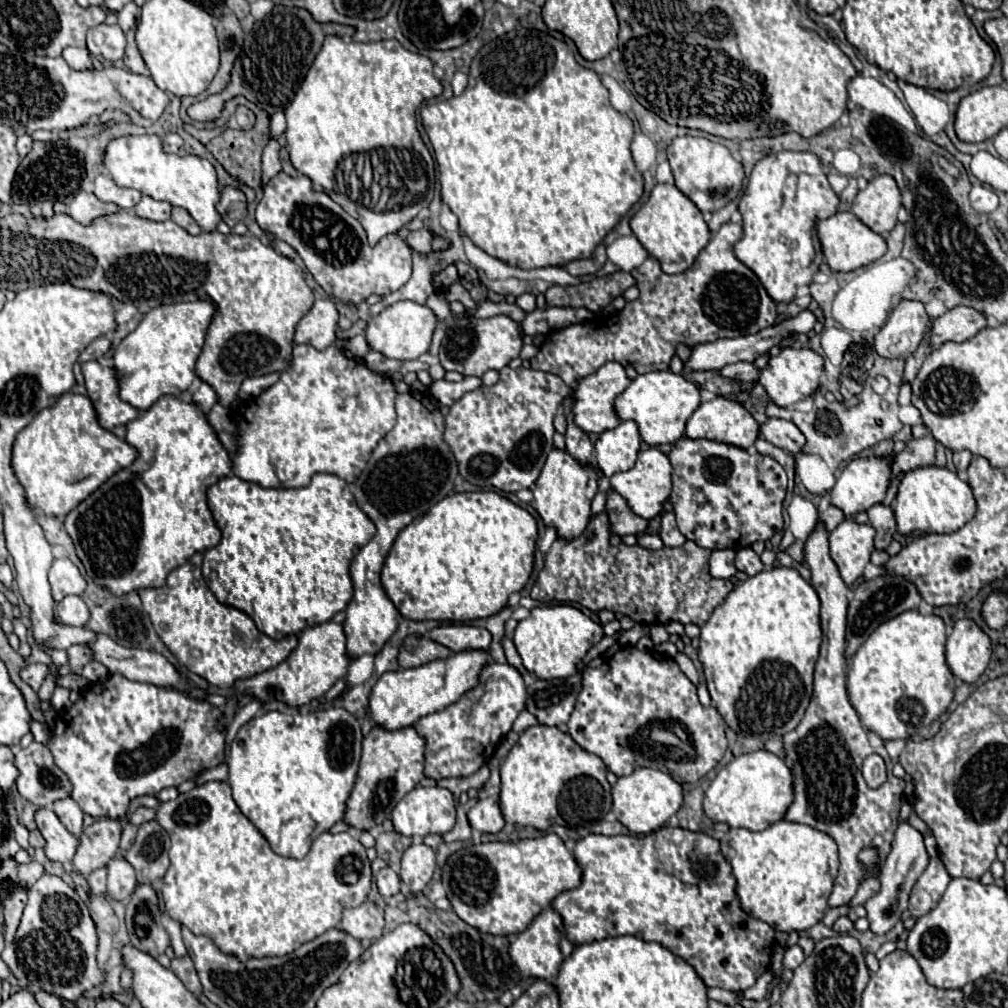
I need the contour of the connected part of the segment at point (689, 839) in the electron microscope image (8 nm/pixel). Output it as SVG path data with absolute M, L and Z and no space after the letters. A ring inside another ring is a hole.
M662 827L662 829L658 829L654 833L648 833L648 835L616 835L616 837L588 835L588 837L580 839L576 843L572 855L582 869L582 883L576 889L560 893L552 901L552 909L562 917L564 933L574 945L600 941L600 939L610 937L610 935L638 935L644 941L656 941L662 947L666 947L668 951L672 951L674 955L682 957L688 965L694 967L694 971L698 973L698 977L704 981L706 987L722 987L722 989L728 989L728 991L752 987L756 983L756 979L768 969L770 955L772 955L772 943L774 943L774 929L768 923L762 923L760 919L754 919L754 917L750 917L750 921L748 921L748 915L738 907L738 897L734 895L734 877L730 875L730 865L722 857L718 841L712 839L710 835L692 833L692 831L686 831L686 829L680 829L680 827Z

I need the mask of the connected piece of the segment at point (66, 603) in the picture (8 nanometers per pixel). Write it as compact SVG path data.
M80 595L64 597L60 603L56 603L54 613L64 625L72 625L72 627L86 627L86 621L90 619L88 607Z

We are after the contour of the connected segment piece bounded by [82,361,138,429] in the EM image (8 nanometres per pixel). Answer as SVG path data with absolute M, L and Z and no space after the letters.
M88 361L82 365L82 375L100 427L114 429L116 425L126 425L138 417L138 409L118 397L118 381L112 367Z

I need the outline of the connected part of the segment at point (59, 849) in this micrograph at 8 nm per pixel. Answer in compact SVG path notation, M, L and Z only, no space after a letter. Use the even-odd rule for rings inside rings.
M38 809L36 811L36 823L38 823L42 837L46 839L46 847L44 847L46 857L52 861L70 863L70 857L78 851L80 839L76 835L72 835L60 823L56 813L50 809Z

